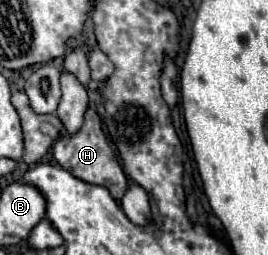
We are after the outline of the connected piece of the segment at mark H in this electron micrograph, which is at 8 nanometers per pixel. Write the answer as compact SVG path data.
M88 107L86 115L84 115L84 125L78 133L74 135L68 135L64 133L56 143L54 143L54 149L52 149L52 155L54 159L58 161L58 165L62 165L66 171L70 171L74 177L86 181L86 183L94 183L94 185L102 185L102 187L108 187L110 195L120 201L128 189L128 181L126 181L126 175L116 159L116 153L112 151L106 135L102 137L102 121L100 117L96 115L94 109Z

